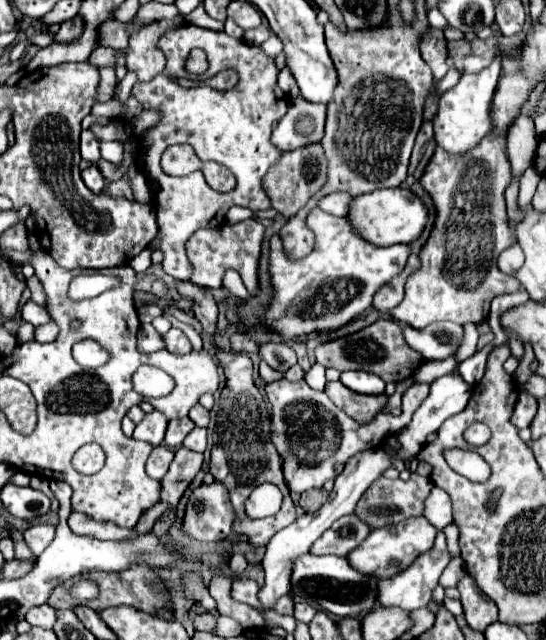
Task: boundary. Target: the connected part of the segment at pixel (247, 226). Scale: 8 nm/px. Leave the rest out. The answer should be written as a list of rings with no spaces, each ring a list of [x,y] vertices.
[[[244,219],[236,225],[224,225],[218,229],[198,229],[186,241],[186,255],[192,263],[190,281],[194,285],[216,289],[222,285],[224,271],[228,267],[232,267],[240,273],[248,291],[252,295],[256,295],[256,291],[258,291],[258,253],[260,253],[262,239],[264,239],[264,225],[256,219]]]

